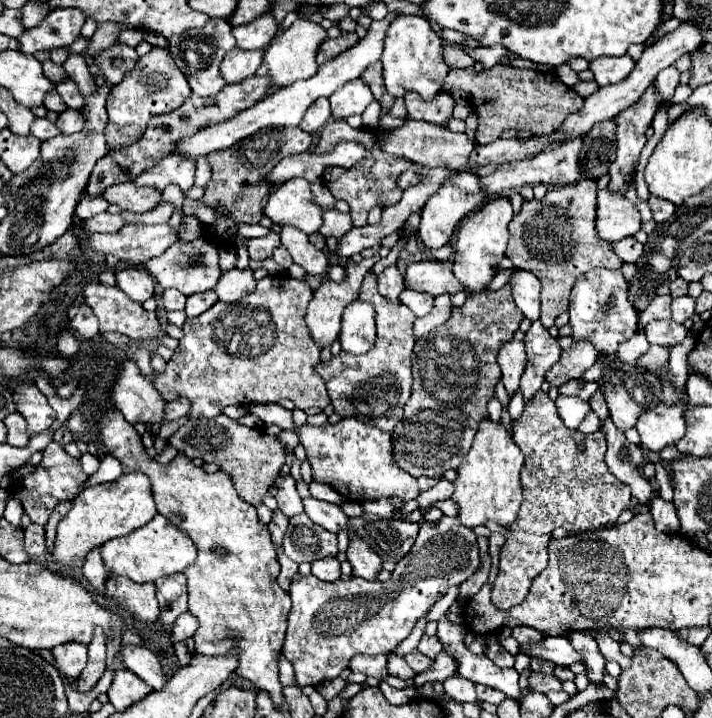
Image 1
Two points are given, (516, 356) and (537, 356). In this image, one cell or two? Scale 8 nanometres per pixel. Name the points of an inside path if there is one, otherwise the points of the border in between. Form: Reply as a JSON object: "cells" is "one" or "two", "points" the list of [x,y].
{"cells":"two","points":[[519,390],[519,382],[527,363],[526,348],[523,341]]}

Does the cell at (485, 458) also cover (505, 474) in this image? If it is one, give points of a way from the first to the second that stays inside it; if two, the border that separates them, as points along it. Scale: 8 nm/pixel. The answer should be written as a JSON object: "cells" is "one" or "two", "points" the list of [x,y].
{"cells":"one","points":[[493,465]]}

